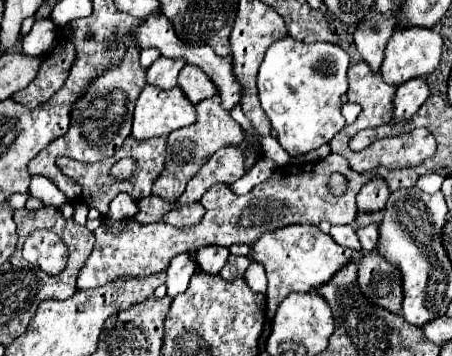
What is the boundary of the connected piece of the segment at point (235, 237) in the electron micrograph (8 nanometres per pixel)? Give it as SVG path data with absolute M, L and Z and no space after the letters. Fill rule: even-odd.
M331 153L327 159L315 163L293 163L277 167L267 181L255 185L247 195L233 193L227 183L215 183L201 199L201 205L205 207L201 223L189 229L169 227L161 221L139 225L133 219L113 221L103 217L101 227L95 231L95 247L77 275L77 289L101 287L107 281L123 277L145 277L159 273L169 267L171 257L189 249L199 249L205 245L229 247L233 243L253 245L263 233L283 229L287 225L319 225L323 219L331 225L351 225L353 215L357 213L355 197L365 181L367 177L355 173L347 159ZM333 171L341 171L349 179L349 189L343 197L333 197L327 189L329 175Z

